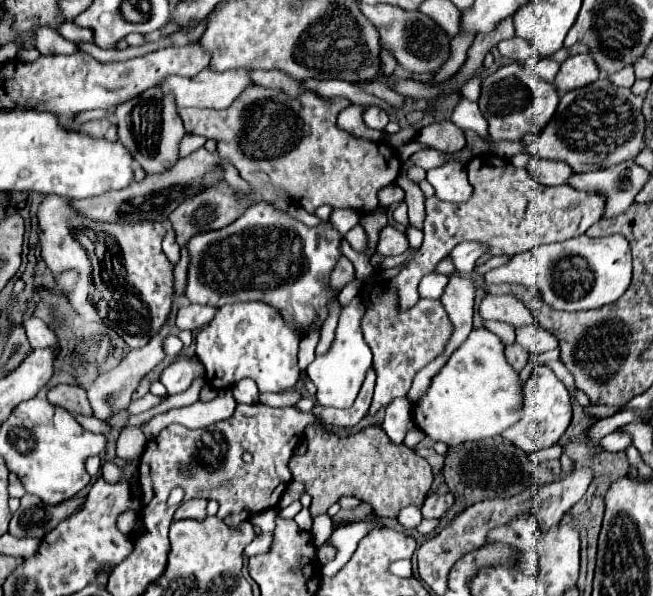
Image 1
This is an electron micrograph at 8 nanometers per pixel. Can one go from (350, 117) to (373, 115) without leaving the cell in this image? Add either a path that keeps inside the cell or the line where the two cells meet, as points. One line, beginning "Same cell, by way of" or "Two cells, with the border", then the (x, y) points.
Two cells, with the border (364, 107), (364, 110), (362, 111), (363, 122), (369, 128), (380, 130), (383, 132)

